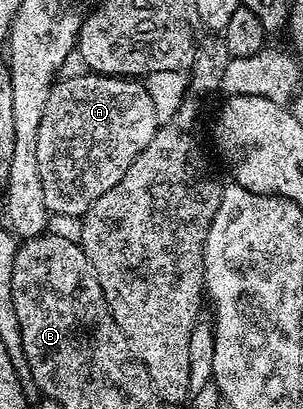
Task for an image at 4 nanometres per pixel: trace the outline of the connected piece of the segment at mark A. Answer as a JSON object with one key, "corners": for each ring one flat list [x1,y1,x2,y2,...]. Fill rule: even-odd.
{"corners":[[84,72,75,78,55,81,36,132,36,160,40,163,40,184,44,184,47,211,81,218,96,200,100,200,100,196,104,196,104,192,108,192,108,188,120,184,124,172,132,168,132,160,148,148,159,125,160,119,145,85,133,77]]}

